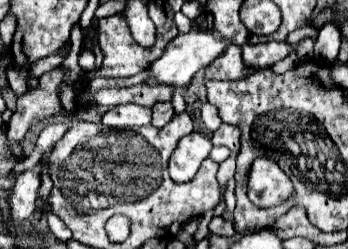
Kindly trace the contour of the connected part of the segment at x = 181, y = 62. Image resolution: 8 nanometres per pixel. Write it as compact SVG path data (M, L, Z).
M192 26L188 34L180 34L172 41L168 43L162 56L158 60L154 60L150 66L148 66L148 76L152 80L156 80L158 84L168 84L174 88L174 94L172 94L172 104L178 112L186 110L186 102L184 102L184 92L192 80L192 76L208 66L210 60L214 60L216 56L220 56L220 52L224 52L226 48L226 42L216 34L216 32L210 32L204 30L204 32L197 26Z

